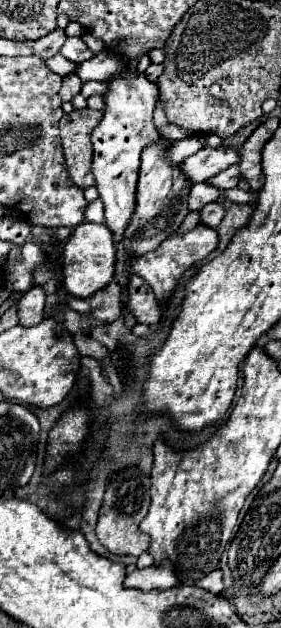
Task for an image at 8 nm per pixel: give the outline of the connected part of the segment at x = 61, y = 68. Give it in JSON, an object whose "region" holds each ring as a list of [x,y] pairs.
{"region":[[[56,54],[54,58],[48,58],[48,60],[44,60],[44,62],[46,62],[46,66],[48,66],[54,74],[60,74],[60,76],[68,76],[68,74],[74,74],[74,72],[76,72],[76,64],[70,62],[70,60],[66,60],[66,58],[62,58],[60,54]]]}

